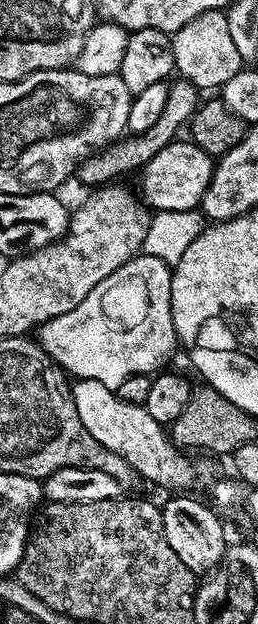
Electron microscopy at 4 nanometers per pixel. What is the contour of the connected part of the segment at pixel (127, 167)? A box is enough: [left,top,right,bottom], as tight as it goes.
[77,78,201,186]

